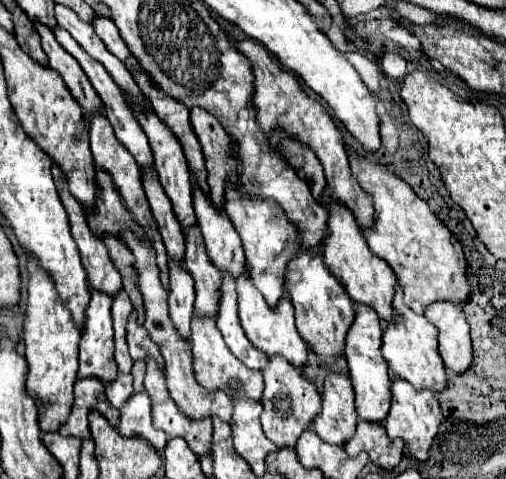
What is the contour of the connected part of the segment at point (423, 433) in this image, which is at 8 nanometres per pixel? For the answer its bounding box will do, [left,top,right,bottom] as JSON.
[383,375,443,461]

